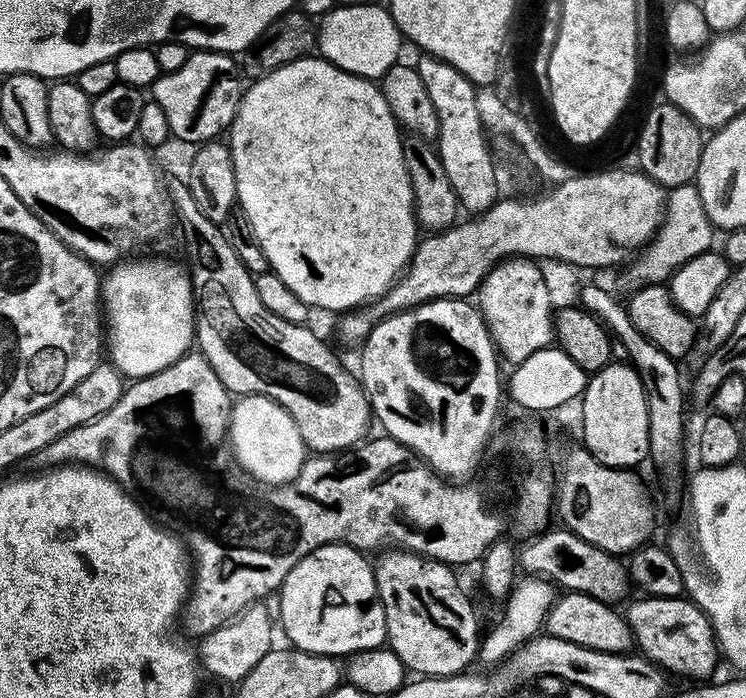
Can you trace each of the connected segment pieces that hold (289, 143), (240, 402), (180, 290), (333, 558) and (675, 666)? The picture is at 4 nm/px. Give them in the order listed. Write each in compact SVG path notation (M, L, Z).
M319 55L303 56L302 59L290 62L247 85L246 91L240 98L240 109L232 120L231 136L236 200L241 210L245 212L249 226L265 252L269 269L312 310L325 308L328 312L343 314L384 296L396 283L400 273L408 267L408 259L412 257L418 239L416 233L418 221L413 204L411 180L407 176L406 164L403 162L402 132L381 89L373 81L350 74Z
M242 396L232 405L232 416L228 420L228 442L237 464L254 480L261 484L287 484L300 474L306 459L304 440L298 434L294 418L278 402L265 396Z
M152 256L125 258L107 269L102 280L102 312L106 317L106 352L129 381L166 370L193 347L196 313L192 278L182 267Z
M324 544L314 550L290 574L286 574L284 585L280 588L280 620L284 623L284 632L288 635L287 643L303 652L313 652L319 656L348 658L355 652L379 648L387 641L388 627L384 603L380 601L376 573L373 565L363 551L348 544Z
M639 597L640 600L627 601L620 610L633 635L633 641L641 652L649 659L649 663L664 669L671 675L692 679L692 682L702 682L709 676L720 659L719 644L716 641L715 625L710 623L708 616L692 600L687 597L662 598Z

